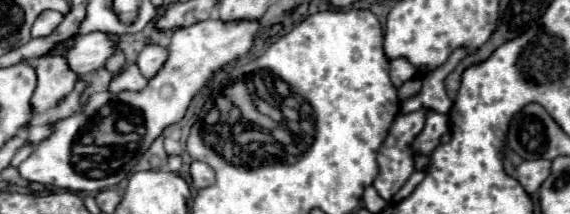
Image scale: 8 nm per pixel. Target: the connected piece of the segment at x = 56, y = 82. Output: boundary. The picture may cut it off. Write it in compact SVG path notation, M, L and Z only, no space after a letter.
M71 38L57 44L47 58L37 60L35 72L39 76L39 82L31 98L33 114L47 112L51 106L57 106L59 102L63 102L63 98L73 90L77 76L73 76L65 60L65 50L69 48L69 44L71 44Z

